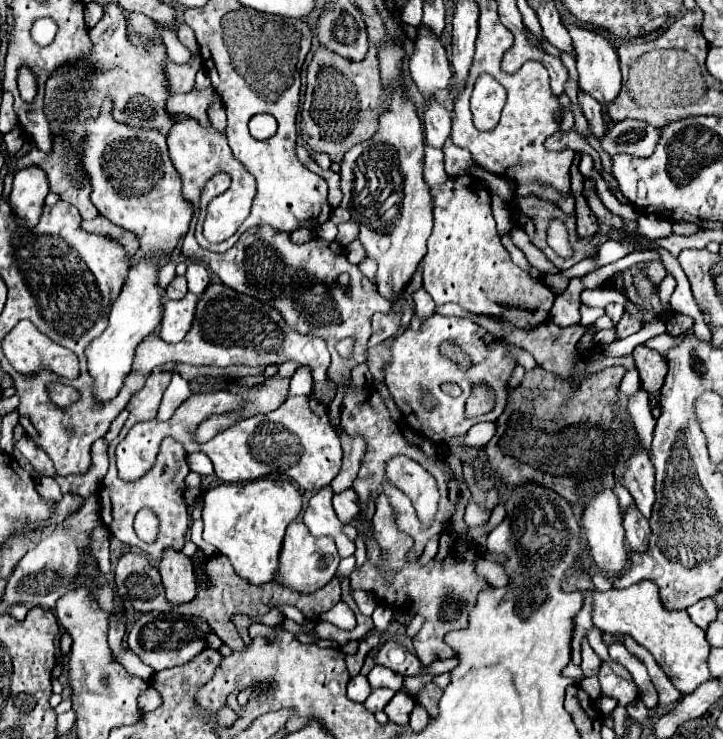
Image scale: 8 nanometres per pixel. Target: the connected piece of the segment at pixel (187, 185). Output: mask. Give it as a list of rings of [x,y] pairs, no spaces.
[[[180,118],[174,122],[174,126],[170,128],[168,132],[168,148],[170,148],[170,158],[172,158],[172,164],[176,166],[176,170],[180,172],[182,176],[182,186],[184,186],[184,196],[196,204],[200,200],[200,194],[202,194],[202,188],[206,186],[208,178],[212,178],[216,172],[226,172],[230,174],[231,181],[236,182],[236,190],[244,190],[244,196],[248,200],[253,201],[256,195],[256,181],[252,174],[248,174],[248,170],[244,168],[244,164],[240,160],[234,158],[230,146],[228,146],[228,138],[224,132],[216,130],[214,126],[208,126],[204,128],[196,118]]]

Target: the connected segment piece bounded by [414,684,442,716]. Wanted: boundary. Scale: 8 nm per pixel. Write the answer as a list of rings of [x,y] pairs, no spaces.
[[[426,684],[426,688],[424,688],[420,694],[416,694],[414,700],[420,702],[420,704],[428,710],[428,714],[432,716],[432,714],[438,712],[438,710],[436,710],[436,704],[438,704],[440,696],[442,696],[442,690],[440,690],[440,688],[436,688],[434,684]]]

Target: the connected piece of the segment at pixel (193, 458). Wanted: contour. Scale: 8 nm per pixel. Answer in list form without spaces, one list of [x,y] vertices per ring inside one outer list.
[[[194,452],[194,454],[190,454],[190,456],[188,456],[188,466],[190,466],[190,470],[198,472],[200,476],[208,476],[208,474],[214,472],[210,458],[208,458],[206,454],[202,454],[202,452]]]

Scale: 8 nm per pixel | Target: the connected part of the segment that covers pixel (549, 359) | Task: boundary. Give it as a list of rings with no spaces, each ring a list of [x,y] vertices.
[[[446,303],[442,306],[437,306],[435,313],[442,316],[470,318],[472,322],[478,324],[481,328],[484,328],[493,336],[496,336],[496,338],[512,342],[512,344],[516,344],[516,346],[520,346],[520,348],[528,350],[528,352],[536,358],[538,366],[542,366],[544,370],[548,370],[548,372],[552,372],[552,374],[562,376],[562,378],[570,376],[570,372],[572,372],[574,360],[576,360],[576,344],[578,344],[578,340],[580,340],[586,332],[592,332],[592,334],[596,334],[596,332],[598,332],[594,324],[592,324],[592,326],[588,326],[588,328],[584,328],[584,326],[580,326],[580,324],[576,324],[576,326],[568,326],[568,328],[560,328],[560,326],[556,326],[554,322],[542,322],[536,330],[528,330],[528,332],[524,332],[524,330],[520,330],[520,332],[518,332],[518,330],[514,330],[514,332],[507,333],[504,332],[504,328],[502,328],[498,319],[489,316],[478,317],[454,303]]]

